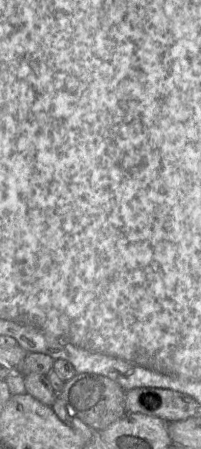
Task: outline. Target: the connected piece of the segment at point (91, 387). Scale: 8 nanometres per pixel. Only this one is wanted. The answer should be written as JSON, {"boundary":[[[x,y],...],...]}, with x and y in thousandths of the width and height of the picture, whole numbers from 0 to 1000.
{"boundary":[[[398,831],[323,851],[299,878],[348,924],[378,927],[413,942],[478,960],[507,960],[627,920],[622,871],[557,844],[483,833]]]}

